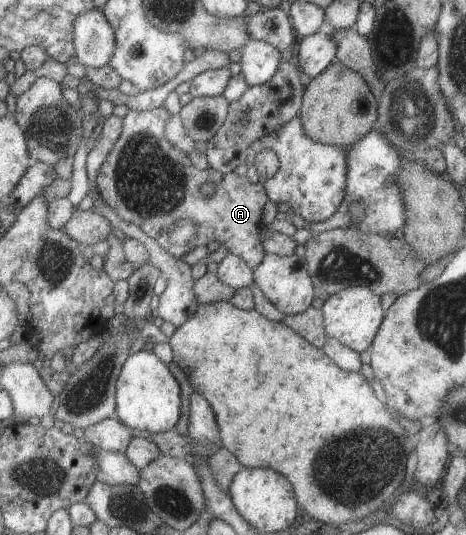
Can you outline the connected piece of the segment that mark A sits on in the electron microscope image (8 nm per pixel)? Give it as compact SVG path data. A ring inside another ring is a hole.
M163 107L127 112L121 138L96 178L100 195L121 219L139 226L179 260L194 248L207 247L209 242L218 240L229 252L243 257L252 269L256 269L267 253L260 239L263 210L269 202L265 187L251 182L247 174L223 174L211 166L202 170L195 168L188 154L166 137L166 124L171 115ZM205 182L213 185L214 191L209 197L201 192ZM178 221L193 221L199 234L184 245L174 246L171 230Z

